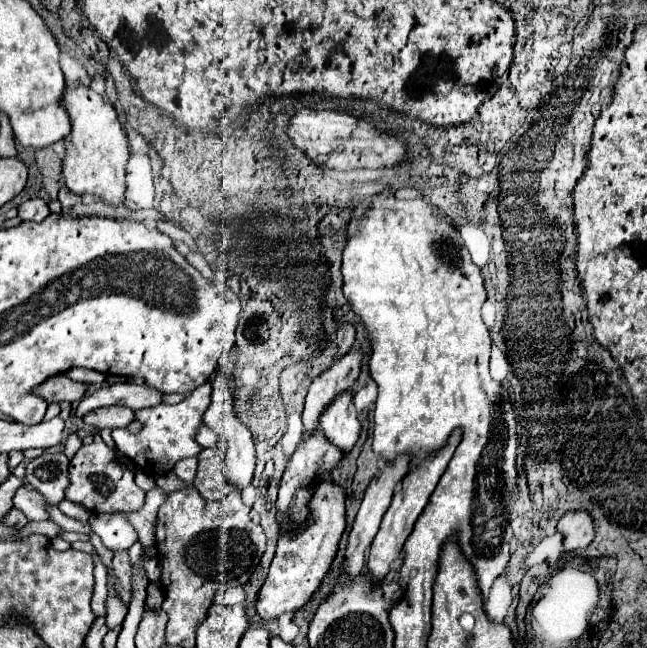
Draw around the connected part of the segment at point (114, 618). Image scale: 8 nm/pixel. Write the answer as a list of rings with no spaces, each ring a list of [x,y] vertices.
[[[111,580],[107,582],[107,586],[109,586],[109,598],[107,598],[107,618],[105,618],[105,624],[107,624],[109,630],[113,630],[113,628],[117,628],[117,626],[123,624],[123,618],[125,618],[127,610],[123,606],[123,602],[115,596]]]

